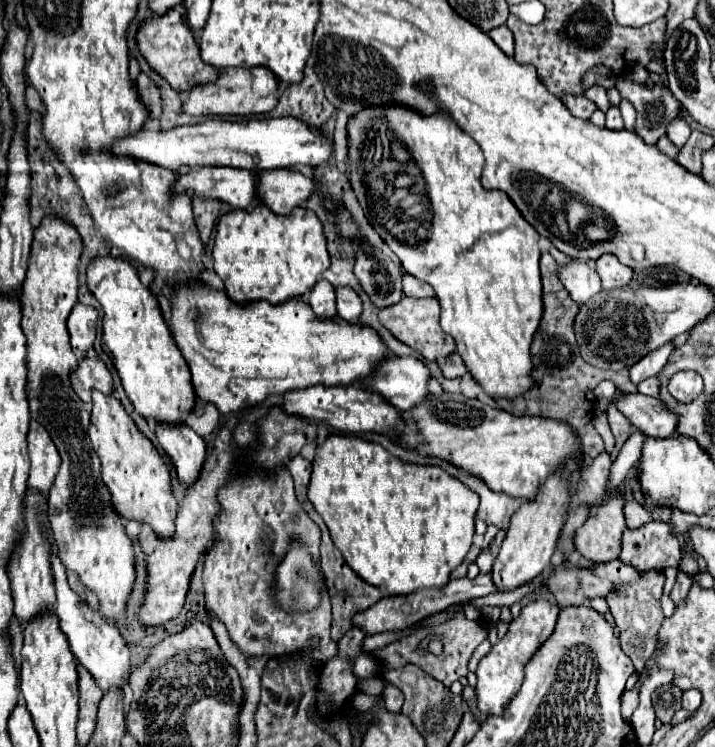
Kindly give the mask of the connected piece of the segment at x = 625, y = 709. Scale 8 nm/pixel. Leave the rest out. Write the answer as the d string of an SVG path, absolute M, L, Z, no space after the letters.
M646 674L640 676L638 684L636 684L632 690L626 690L626 692L622 694L622 710L620 710L620 712L622 712L622 718L628 722L630 721L634 710L638 708L638 690L640 690L640 684L642 684L644 676L646 676Z

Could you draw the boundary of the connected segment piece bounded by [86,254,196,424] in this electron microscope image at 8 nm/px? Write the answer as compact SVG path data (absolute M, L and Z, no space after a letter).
M112 254L96 256L88 264L86 284L104 310L102 342L136 412L150 422L184 422L196 400L190 370L174 344L154 294L140 282L136 268L128 260L114 258Z

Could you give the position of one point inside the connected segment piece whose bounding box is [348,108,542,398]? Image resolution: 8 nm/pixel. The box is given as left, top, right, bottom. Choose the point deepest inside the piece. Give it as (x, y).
(417, 178)

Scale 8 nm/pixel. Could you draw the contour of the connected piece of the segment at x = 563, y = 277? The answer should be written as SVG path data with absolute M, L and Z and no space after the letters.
M570 262L558 266L558 278L578 304L590 300L596 292L602 290L596 270L592 270L586 262Z

